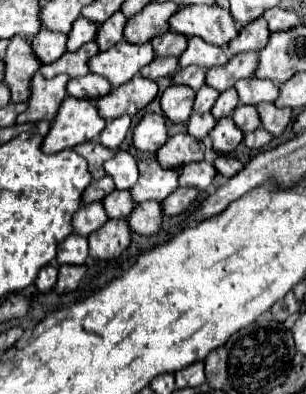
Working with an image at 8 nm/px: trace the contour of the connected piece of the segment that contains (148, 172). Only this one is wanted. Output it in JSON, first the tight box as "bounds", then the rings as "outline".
{"bounds":[131,156,179,204],"outline":[[[153,156],[141,158],[139,160],[139,182],[131,188],[133,200],[135,202],[155,200],[161,204],[171,192],[177,190],[179,186],[177,180],[179,180],[177,170],[161,168]]]}

